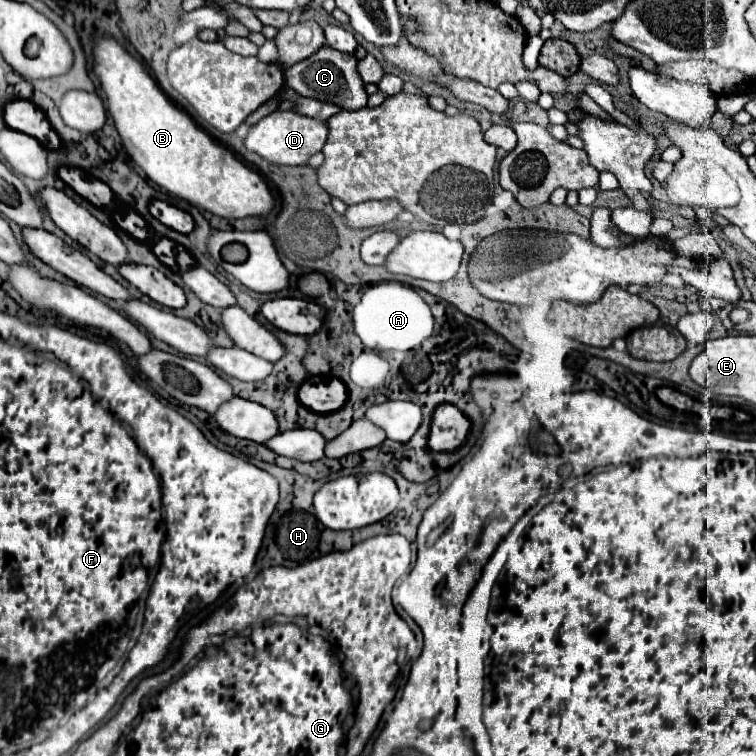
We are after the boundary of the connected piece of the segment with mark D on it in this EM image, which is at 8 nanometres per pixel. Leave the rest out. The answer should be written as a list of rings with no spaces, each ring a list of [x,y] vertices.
[[[274,111],[250,127],[244,139],[244,147],[274,165],[306,165],[308,157],[318,153],[326,143],[326,133],[328,129],[324,121],[304,117],[294,111]]]

